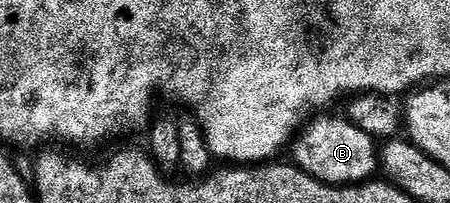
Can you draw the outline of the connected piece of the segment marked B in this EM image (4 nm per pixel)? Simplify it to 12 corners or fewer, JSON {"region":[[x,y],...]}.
{"region":[[322,113],[293,140],[293,166],[333,187],[373,180],[376,140]]}

